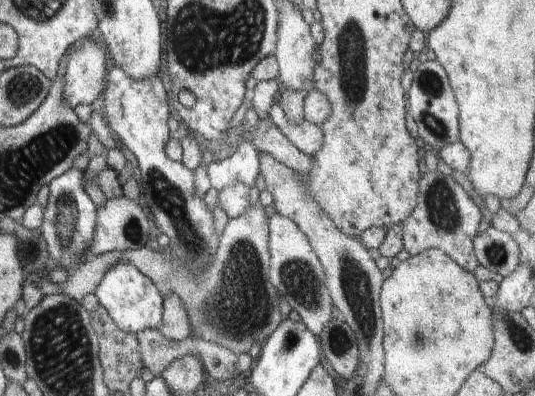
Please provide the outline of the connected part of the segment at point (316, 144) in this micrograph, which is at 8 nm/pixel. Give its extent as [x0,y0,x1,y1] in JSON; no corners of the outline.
[268,100,324,155]

